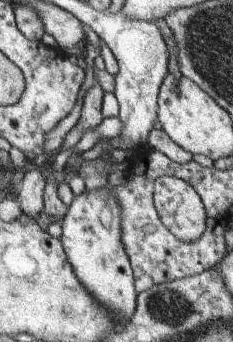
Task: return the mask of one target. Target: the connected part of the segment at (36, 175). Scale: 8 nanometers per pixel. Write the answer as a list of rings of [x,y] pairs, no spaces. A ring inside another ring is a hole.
[[[42,168],[30,170],[25,174],[18,188],[17,203],[31,221],[36,220],[44,209],[43,194],[46,175],[46,171]]]

